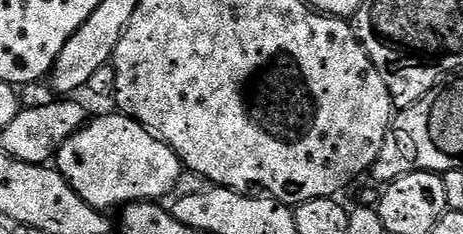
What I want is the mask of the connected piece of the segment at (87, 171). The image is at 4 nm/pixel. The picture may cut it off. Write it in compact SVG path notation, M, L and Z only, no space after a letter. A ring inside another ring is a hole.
M122 114L115 116L99 116L88 119L77 134L73 134L61 146L57 157L57 170L71 184L71 189L81 197L89 206L100 210L107 208L118 209L124 204L132 204L138 200L152 202L162 201L162 196L172 195L179 181L179 175L185 171L178 154L154 132L136 120Z

